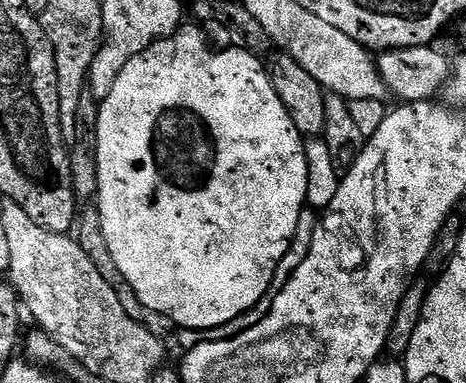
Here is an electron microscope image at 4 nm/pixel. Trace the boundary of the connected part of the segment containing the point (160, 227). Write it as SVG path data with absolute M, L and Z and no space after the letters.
M180 28L179 32L172 33L170 37L154 41L148 49L141 51L141 55L129 59L121 75L117 75L113 91L109 92L109 97L99 106L93 140L99 172L97 221L102 226L111 252L114 253L117 271L137 293L141 304L157 315L167 316L180 330L216 329L222 325L230 325L233 319L256 308L260 304L259 300L266 295L267 289L272 288L275 269L290 250L298 220L307 205L310 173L305 138L297 131L289 111L285 111L285 103L281 103L264 62L246 48L214 53L197 30L187 28Z

